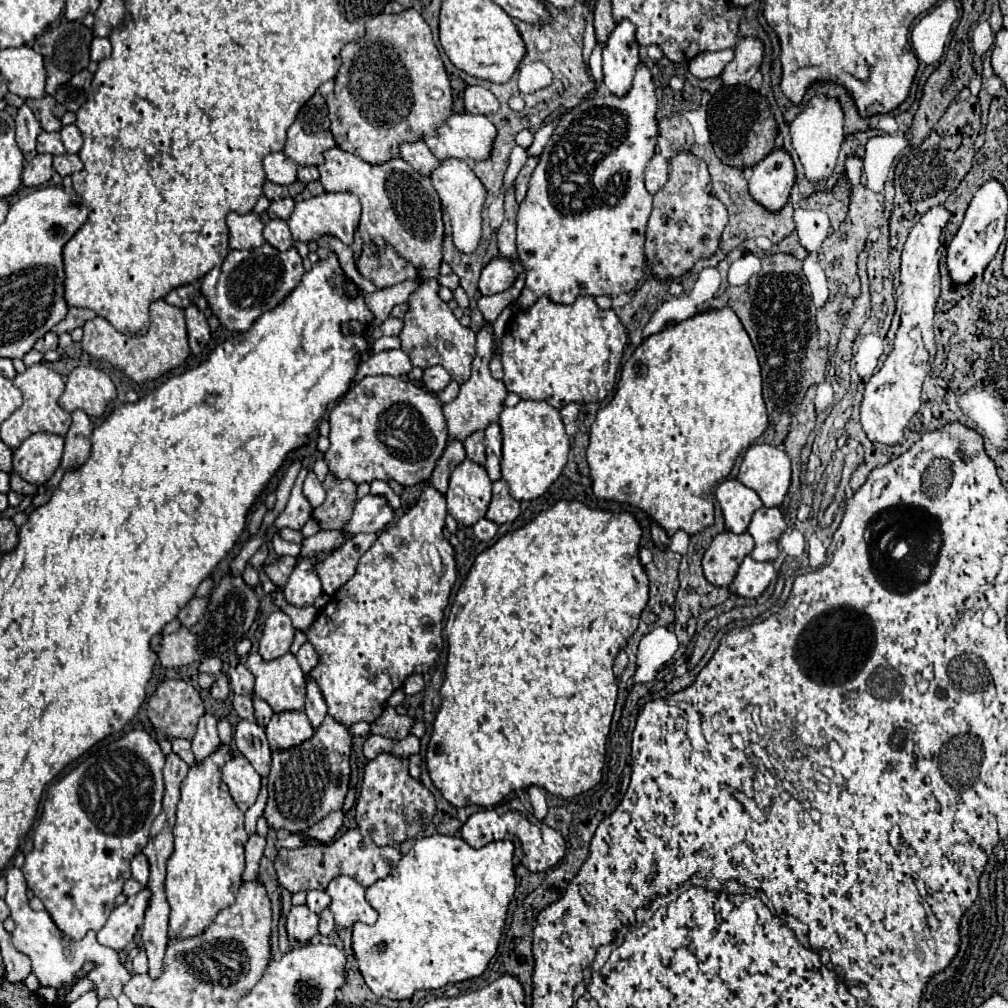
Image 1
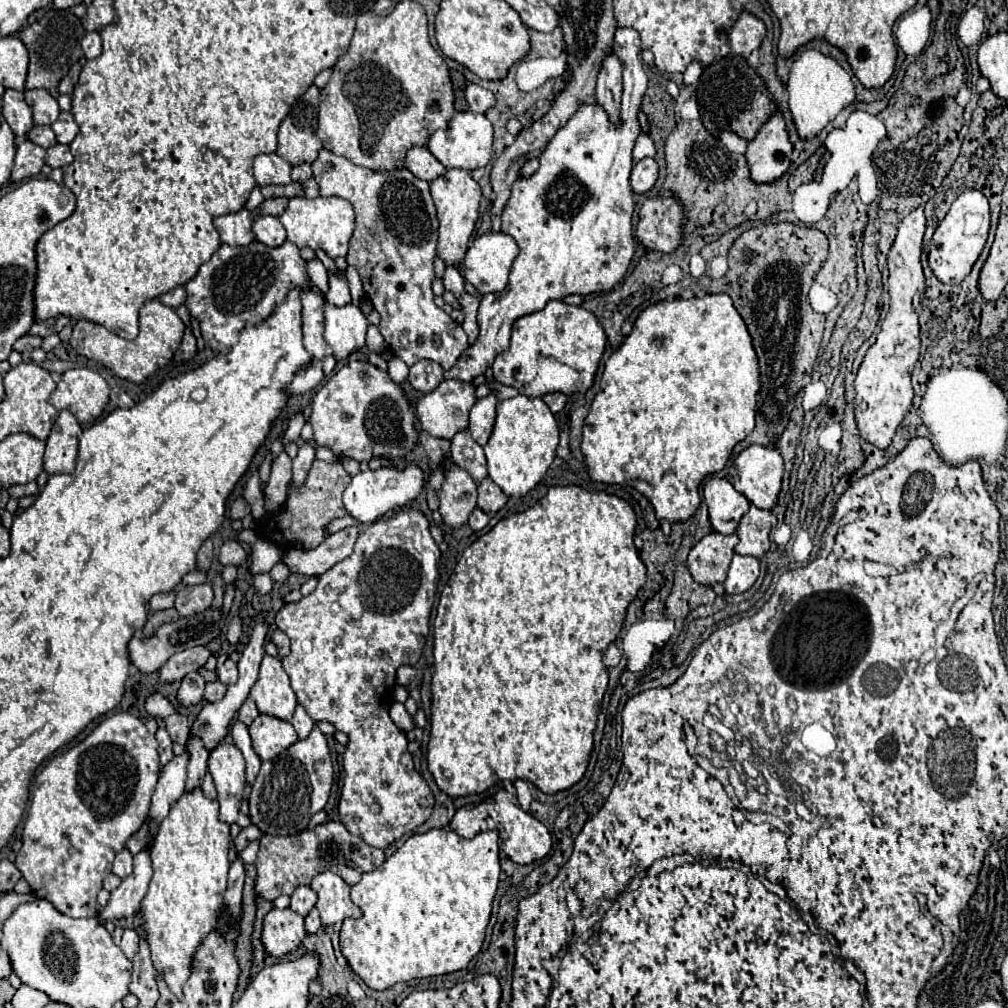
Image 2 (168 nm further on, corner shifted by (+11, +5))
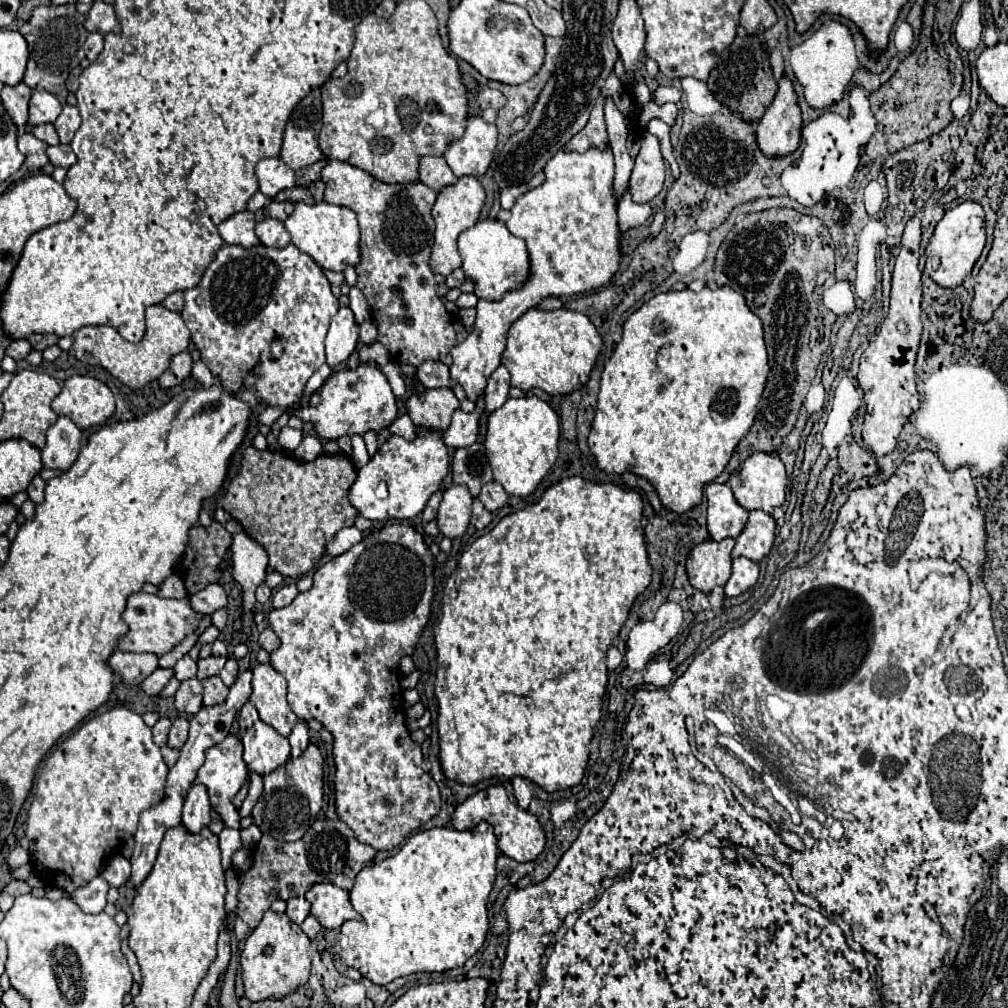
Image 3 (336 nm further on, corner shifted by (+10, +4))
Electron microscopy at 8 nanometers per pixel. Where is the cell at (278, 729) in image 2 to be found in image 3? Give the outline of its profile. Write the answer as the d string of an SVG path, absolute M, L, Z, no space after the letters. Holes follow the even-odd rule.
M257 720L241 738L245 746L243 760L249 772L265 776L289 760L291 746L287 738L277 734L269 724Z

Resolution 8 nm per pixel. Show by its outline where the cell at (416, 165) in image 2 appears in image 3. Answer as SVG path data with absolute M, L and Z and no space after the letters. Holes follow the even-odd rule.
M423 156L421 158L421 164L419 164L419 180L423 184L427 184L429 188L433 188L435 192L439 192L445 186L455 184L457 176L451 172L451 168L447 166L445 158Z

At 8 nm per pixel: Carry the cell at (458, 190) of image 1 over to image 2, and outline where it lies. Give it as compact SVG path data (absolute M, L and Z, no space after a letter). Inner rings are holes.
M448 169L446 175L440 175L438 179L430 181L430 191L432 199L438 211L438 221L440 221L440 237L438 237L438 255L444 259L446 265L460 263L466 255L466 247L470 243L476 219L478 219L478 205L482 199L480 185L472 179L470 171L466 169Z

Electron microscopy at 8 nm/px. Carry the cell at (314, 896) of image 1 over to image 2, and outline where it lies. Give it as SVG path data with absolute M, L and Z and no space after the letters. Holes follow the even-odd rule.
M302 885L302 887L296 887L296 891L292 893L290 909L296 911L298 915L306 917L310 913L310 909L314 907L314 903L316 903L316 893L308 885Z

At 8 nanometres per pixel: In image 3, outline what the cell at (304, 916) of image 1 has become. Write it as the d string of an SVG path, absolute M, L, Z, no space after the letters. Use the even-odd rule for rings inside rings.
M267 910L261 924L247 936L245 948L241 952L241 978L245 986L245 998L249 1002L259 1002L267 998L281 1000L305 986L311 970L309 944L311 940L295 922L289 920L287 914Z

